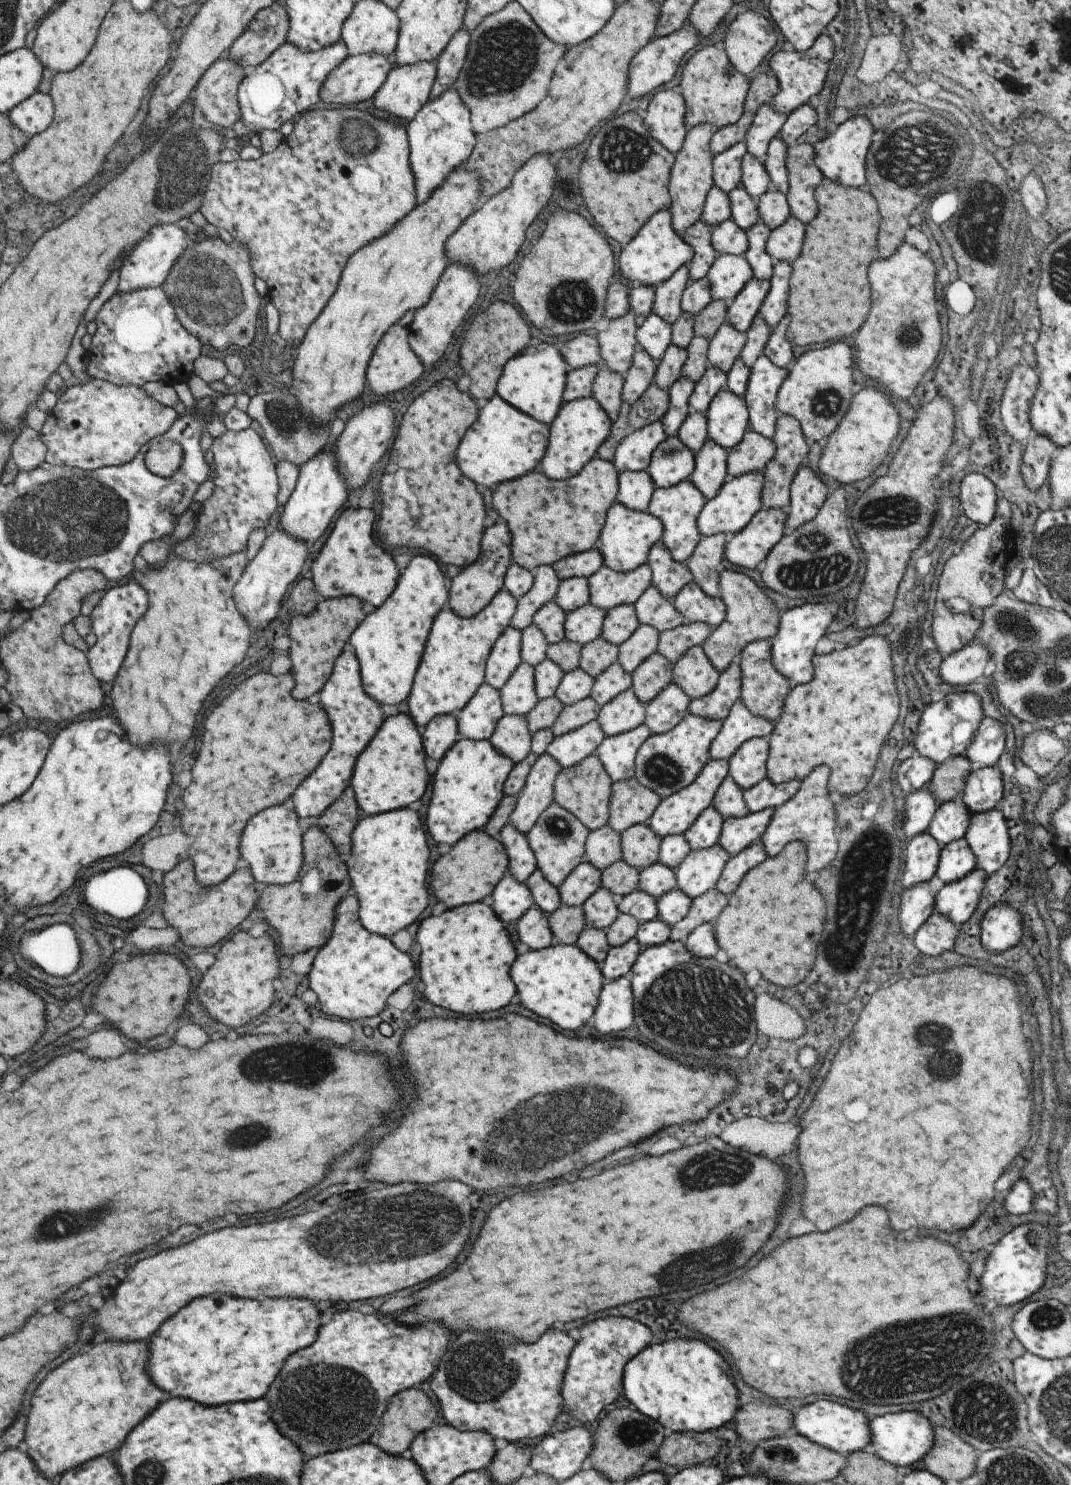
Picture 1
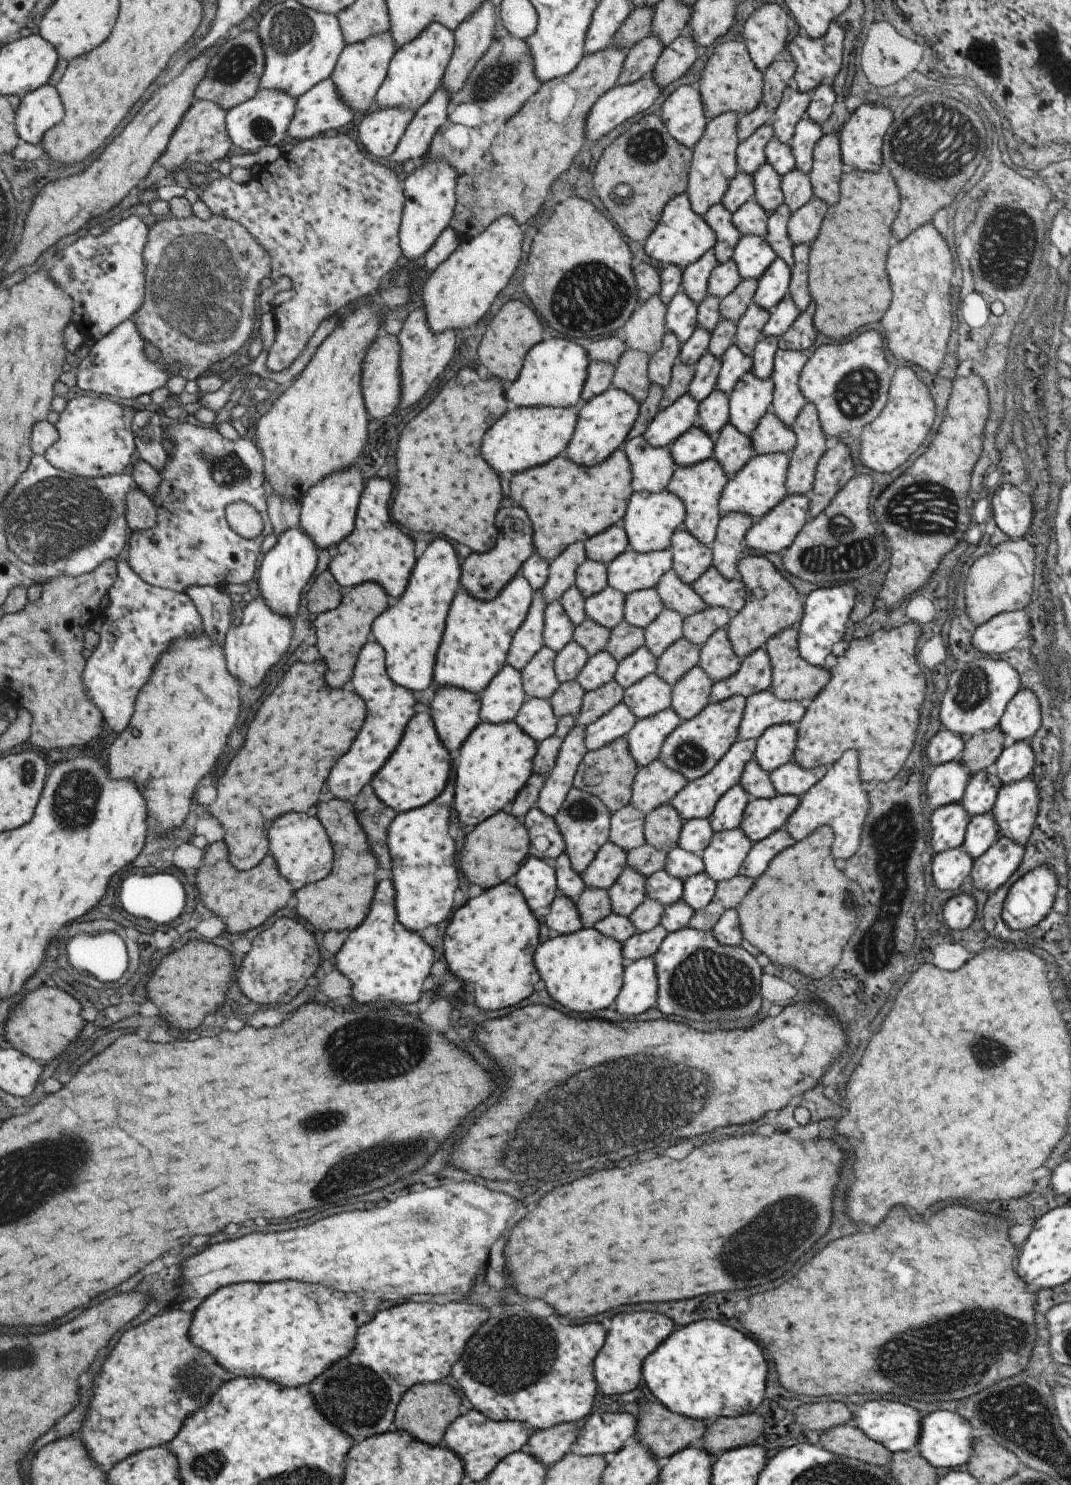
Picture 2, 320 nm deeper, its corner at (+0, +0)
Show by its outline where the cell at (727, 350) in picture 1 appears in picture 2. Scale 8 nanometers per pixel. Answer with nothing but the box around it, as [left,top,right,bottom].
[733,302,768,356]

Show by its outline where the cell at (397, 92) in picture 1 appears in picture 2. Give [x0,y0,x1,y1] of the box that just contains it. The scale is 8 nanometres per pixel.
[357,108,413,158]

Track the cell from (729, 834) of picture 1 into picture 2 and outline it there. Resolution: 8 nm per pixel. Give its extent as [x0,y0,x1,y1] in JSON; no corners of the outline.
[738,795,799,843]

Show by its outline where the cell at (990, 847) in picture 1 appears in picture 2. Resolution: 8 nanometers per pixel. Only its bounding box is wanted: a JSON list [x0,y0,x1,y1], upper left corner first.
[992,776,1040,845]

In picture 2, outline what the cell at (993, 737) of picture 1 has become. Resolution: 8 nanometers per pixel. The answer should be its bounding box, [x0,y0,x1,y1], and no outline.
[998,686,1040,743]

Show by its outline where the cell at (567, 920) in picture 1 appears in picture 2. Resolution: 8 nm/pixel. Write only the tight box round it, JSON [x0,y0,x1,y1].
[575,887,612,927]

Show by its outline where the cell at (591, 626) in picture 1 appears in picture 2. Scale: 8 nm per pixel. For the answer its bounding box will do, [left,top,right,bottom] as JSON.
[584,586,625,630]

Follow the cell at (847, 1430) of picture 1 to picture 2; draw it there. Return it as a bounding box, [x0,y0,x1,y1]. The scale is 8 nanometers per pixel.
[851,1400,923,1453]

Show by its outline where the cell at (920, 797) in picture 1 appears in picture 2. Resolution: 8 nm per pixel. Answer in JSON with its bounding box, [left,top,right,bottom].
[926,759,970,809]

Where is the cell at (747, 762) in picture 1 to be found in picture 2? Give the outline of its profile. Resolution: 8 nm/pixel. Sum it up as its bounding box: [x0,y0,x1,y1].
[753,723,797,773]

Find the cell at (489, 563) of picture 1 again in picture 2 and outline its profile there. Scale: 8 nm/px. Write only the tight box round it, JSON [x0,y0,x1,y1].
[460,508,535,601]

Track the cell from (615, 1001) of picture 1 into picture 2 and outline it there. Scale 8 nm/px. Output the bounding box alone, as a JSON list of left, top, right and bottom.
[612,957,656,1016]

